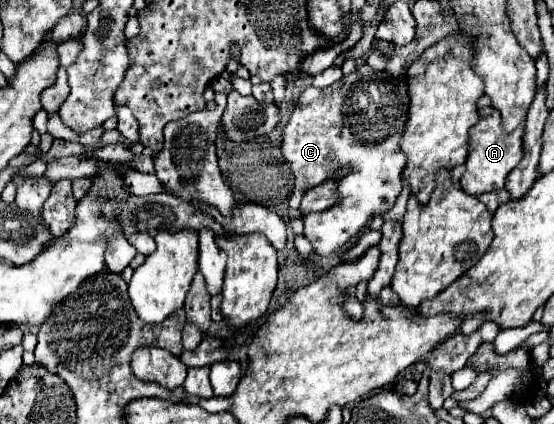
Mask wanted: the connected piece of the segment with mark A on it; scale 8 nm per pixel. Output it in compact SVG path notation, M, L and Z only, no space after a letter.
M493 106L479 110L479 122L469 130L471 134L471 146L467 156L467 172L461 176L461 188L473 196L493 192L505 186L507 174L521 162L523 158L523 134L525 134L525 122L517 126L511 134L503 130L501 112Z

